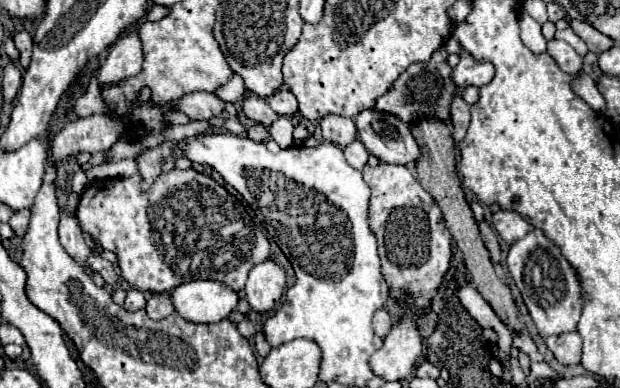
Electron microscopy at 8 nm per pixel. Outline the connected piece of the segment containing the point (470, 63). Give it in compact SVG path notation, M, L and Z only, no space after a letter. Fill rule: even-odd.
M460 47L460 63L452 69L452 83L458 87L482 87L494 77L494 65L488 61L474 61L462 47Z

